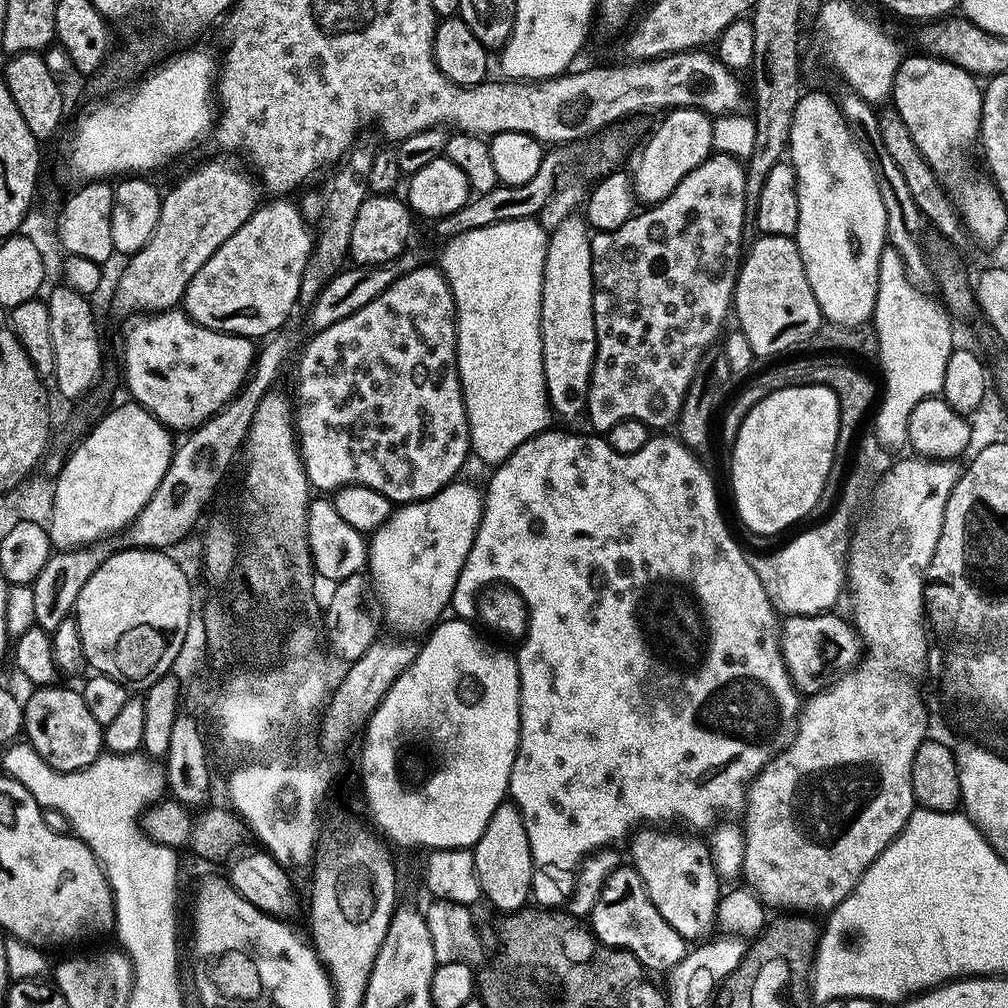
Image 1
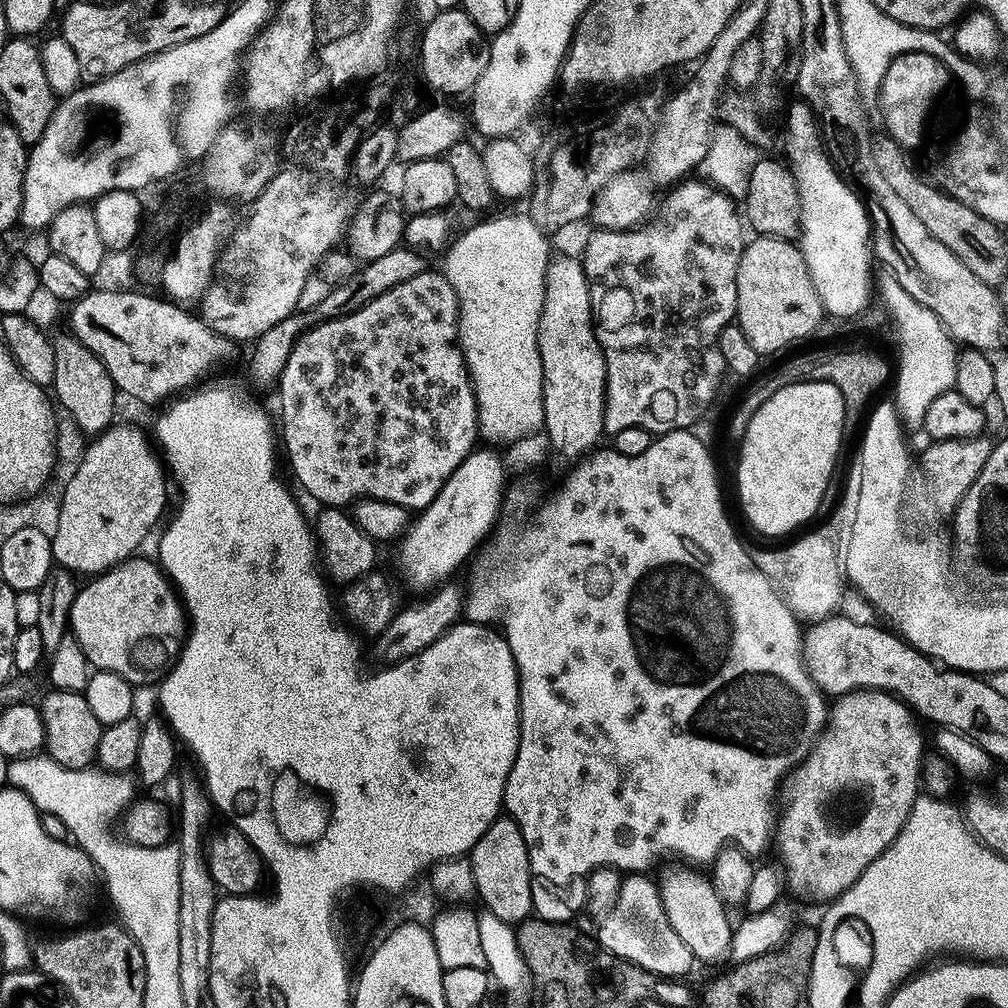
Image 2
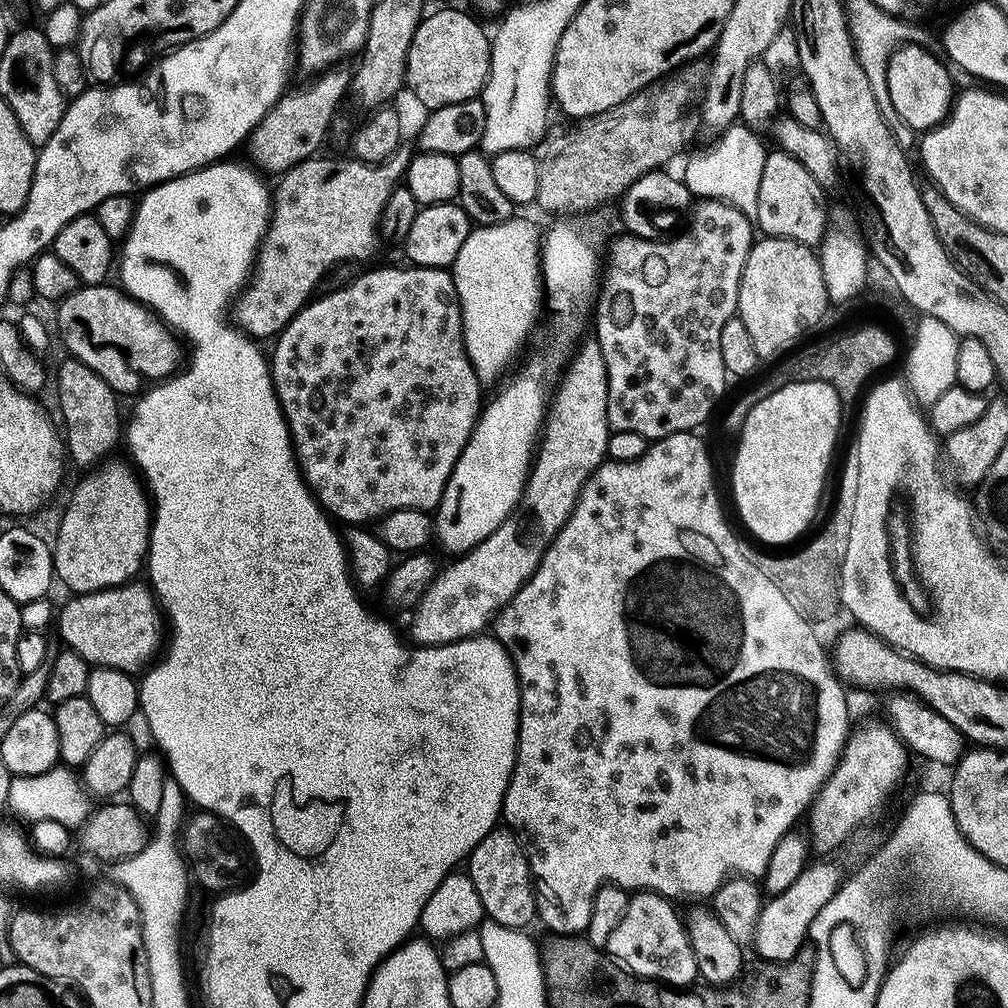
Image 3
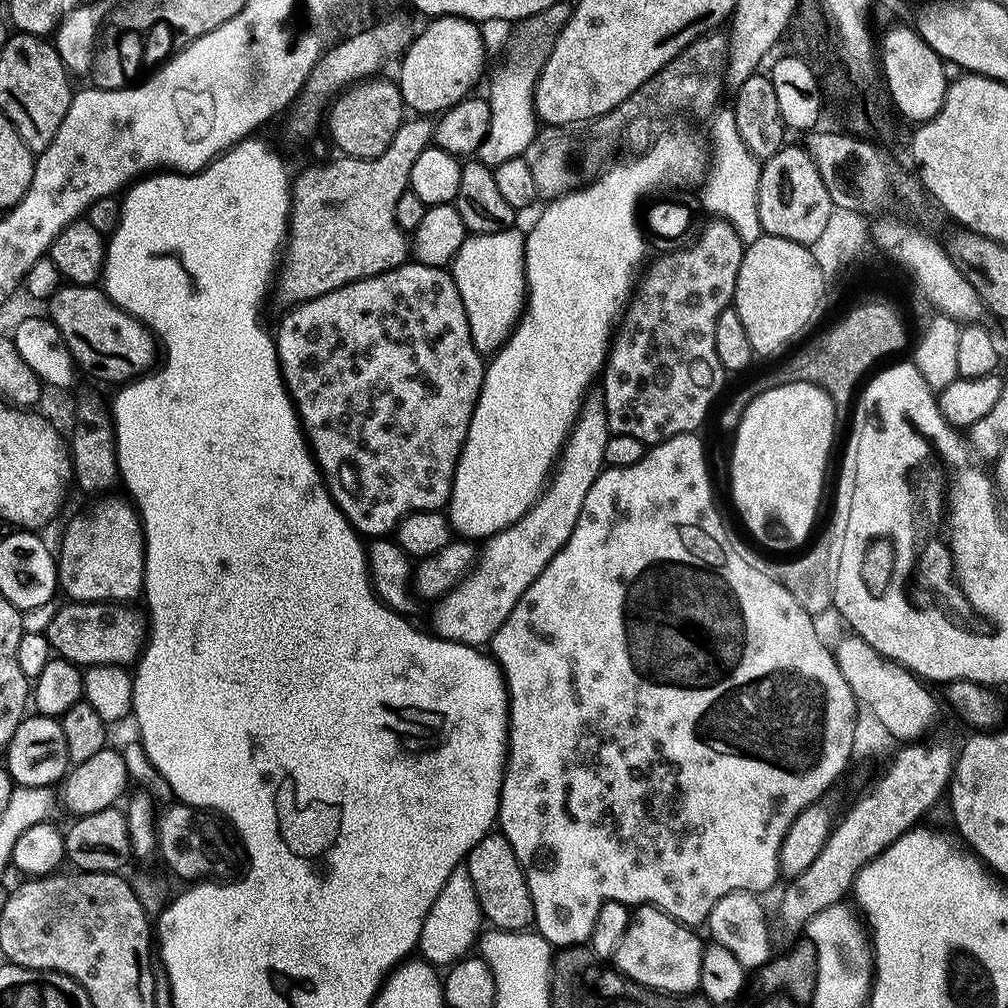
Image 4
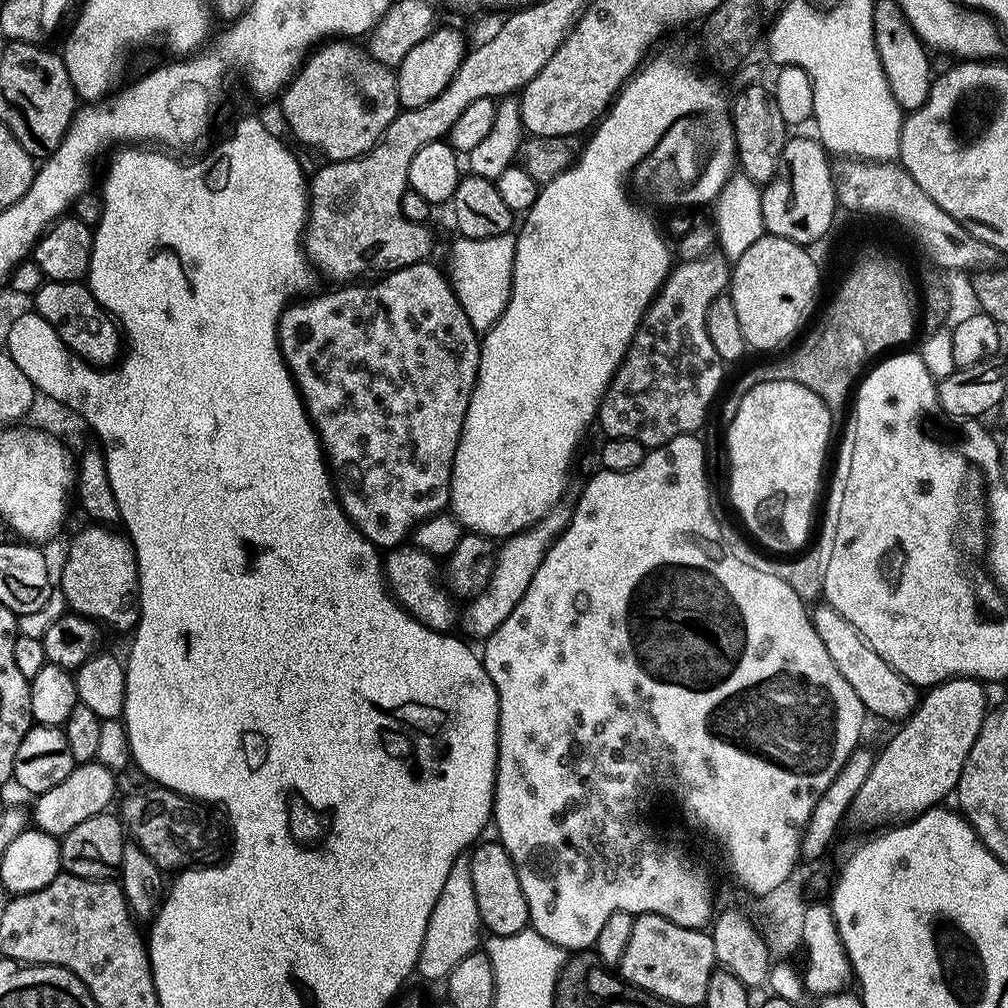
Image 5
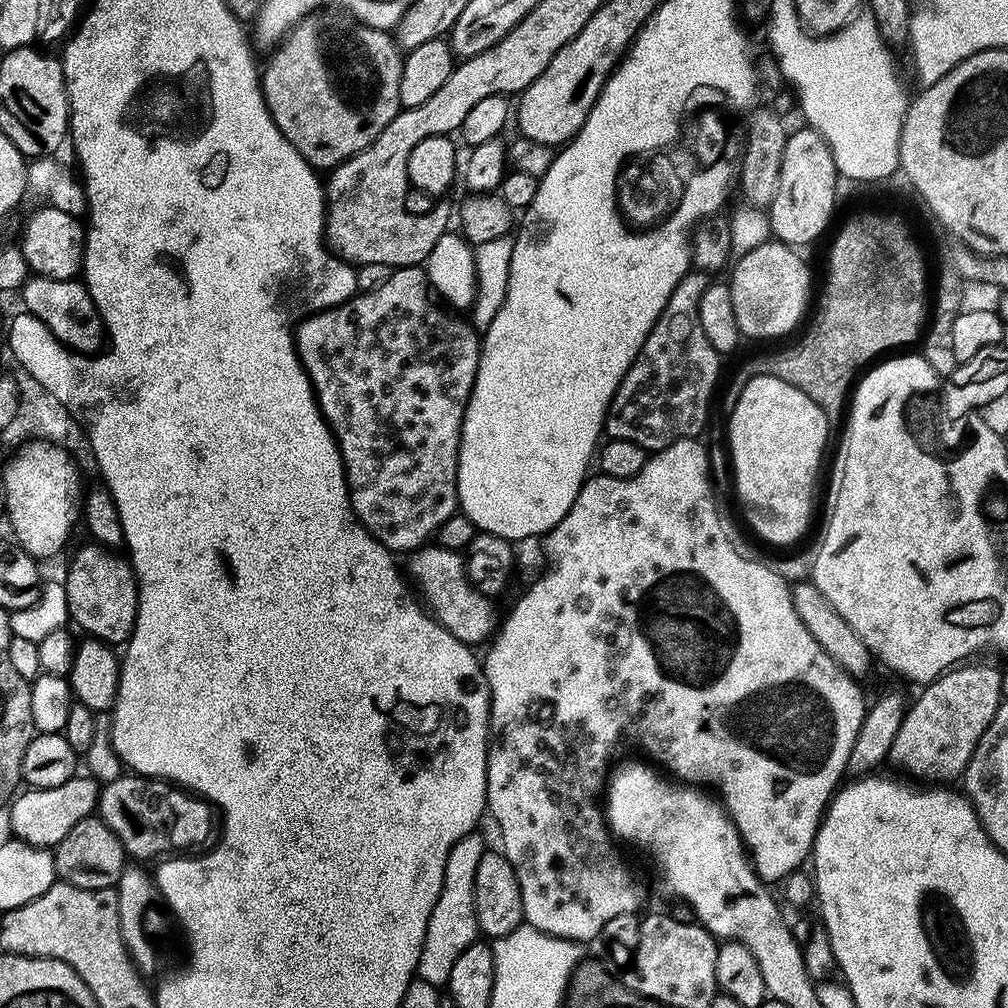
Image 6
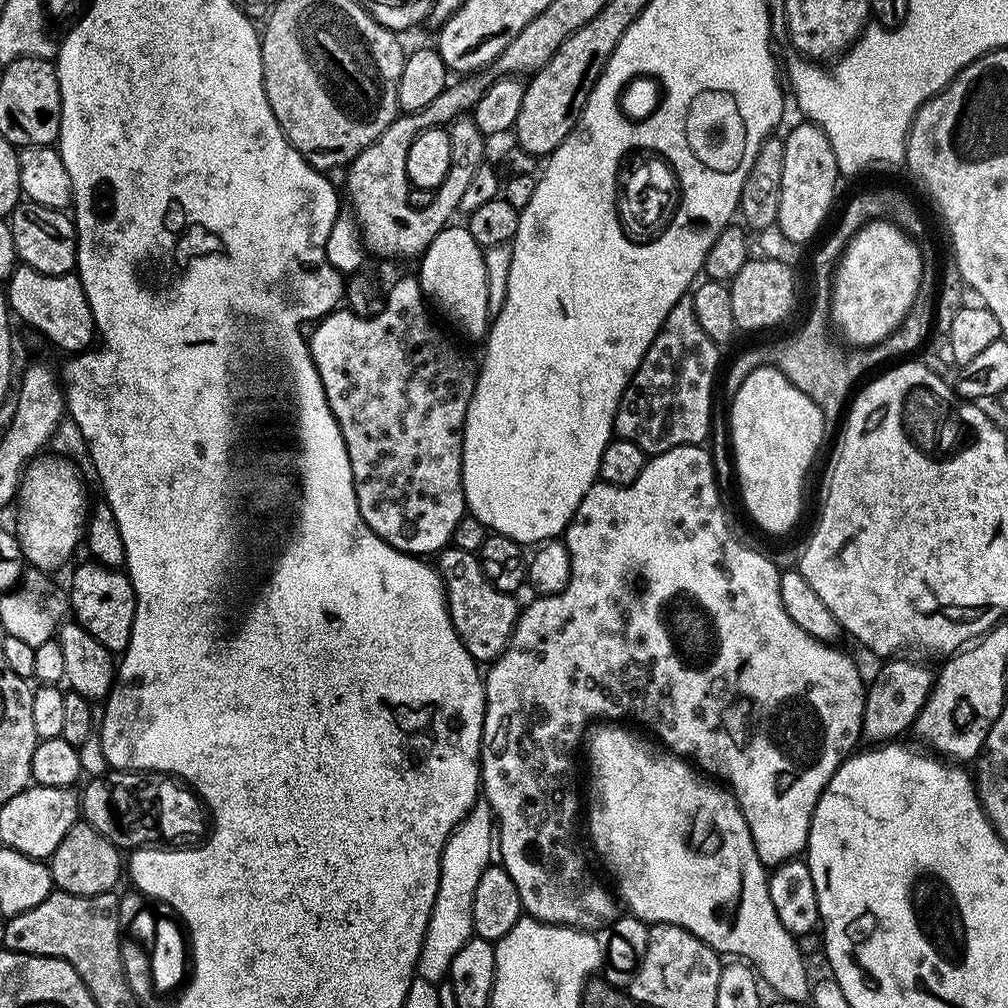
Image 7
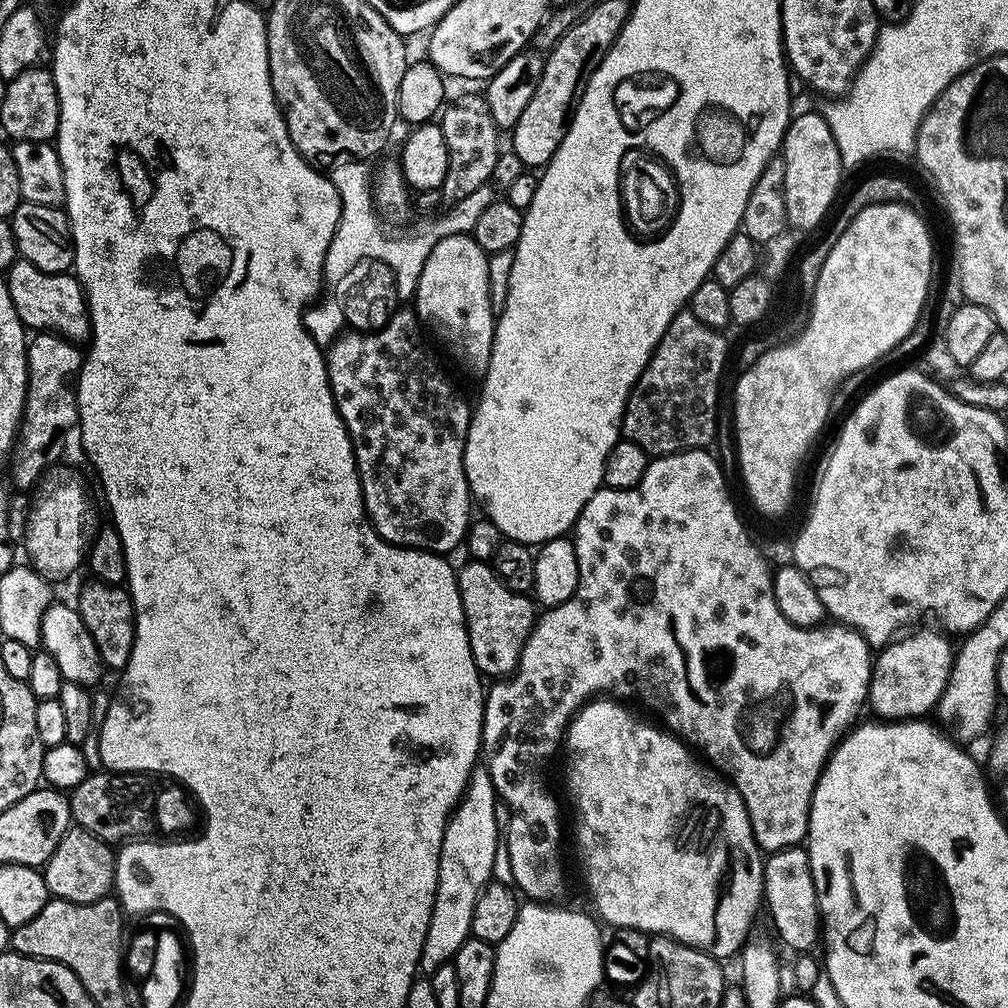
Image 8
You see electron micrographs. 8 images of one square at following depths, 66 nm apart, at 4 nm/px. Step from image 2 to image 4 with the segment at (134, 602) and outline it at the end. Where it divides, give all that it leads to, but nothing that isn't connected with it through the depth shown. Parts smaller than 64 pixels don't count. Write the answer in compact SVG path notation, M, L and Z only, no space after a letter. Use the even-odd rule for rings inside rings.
M68 602L57 607L54 618L50 618L46 635L53 653L69 660L72 664L91 666L94 664L131 665L139 657L146 643L146 620L143 615L135 612L135 607L123 604L77 604Z

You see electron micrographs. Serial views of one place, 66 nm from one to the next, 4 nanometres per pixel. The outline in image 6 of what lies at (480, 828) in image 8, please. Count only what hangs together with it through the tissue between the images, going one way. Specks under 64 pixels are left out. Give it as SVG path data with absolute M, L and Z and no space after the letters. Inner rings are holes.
M480 834L462 838L450 850L450 858L446 858L446 874L442 878L442 894L438 894L438 902L434 902L434 910L430 910L430 922L426 926L426 938L422 942L422 954L418 958L416 976L421 980L437 986L447 985L450 970L454 962L466 950L466 946L477 943L480 927L476 921L476 899L474 898L474 878L478 874L478 862L482 862L482 854L486 844Z

